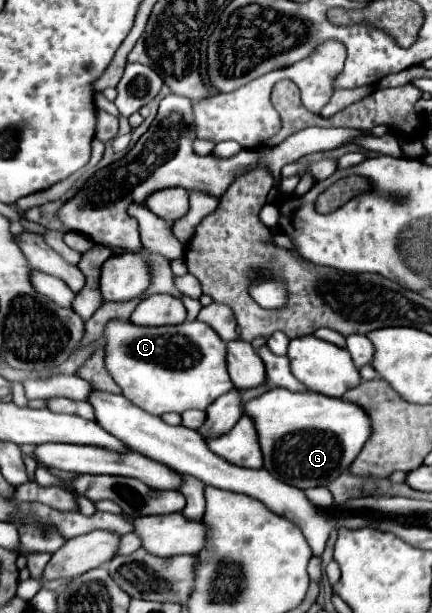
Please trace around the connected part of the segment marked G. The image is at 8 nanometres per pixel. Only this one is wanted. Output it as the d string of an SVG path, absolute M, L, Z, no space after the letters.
M269 389L265 395L245 403L245 415L249 415L255 421L255 427L259 433L259 445L265 461L263 467L279 481L285 481L287 485L293 485L299 489L327 485L333 479L337 479L341 473L345 473L373 433L371 417L361 405L327 397L321 393L313 393L313 391L293 393L289 389Z

